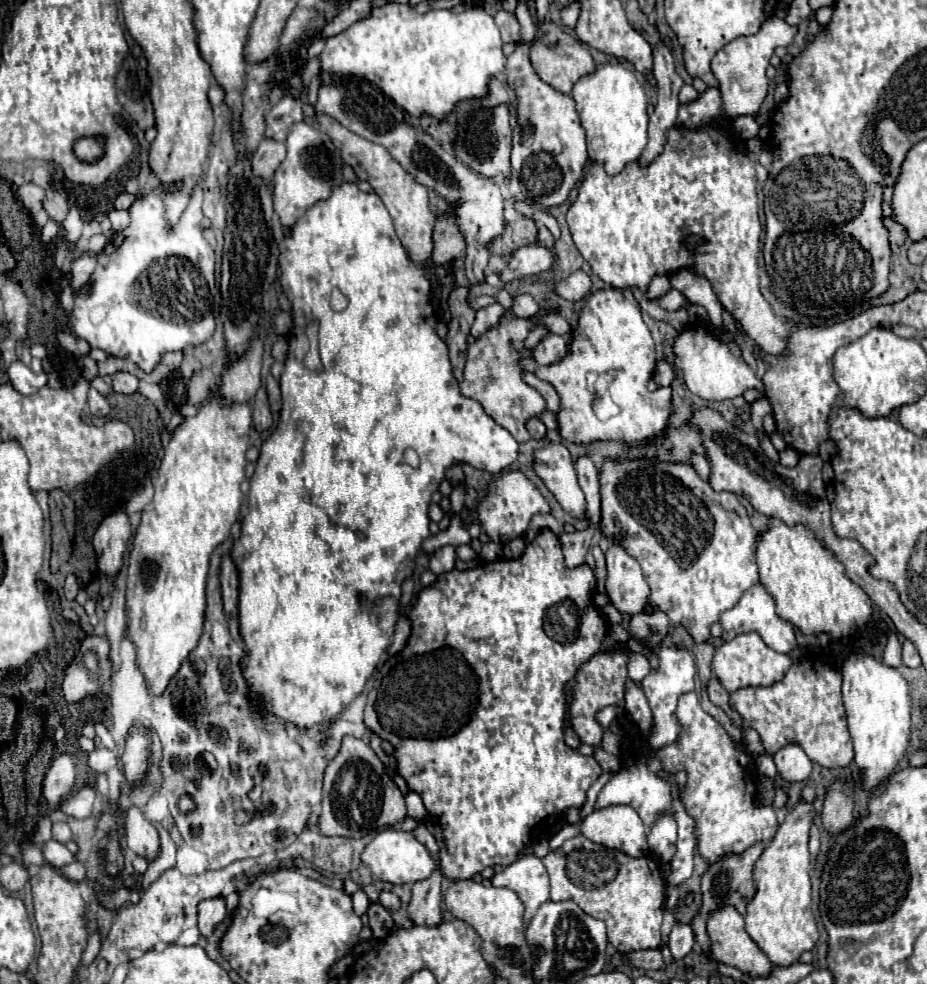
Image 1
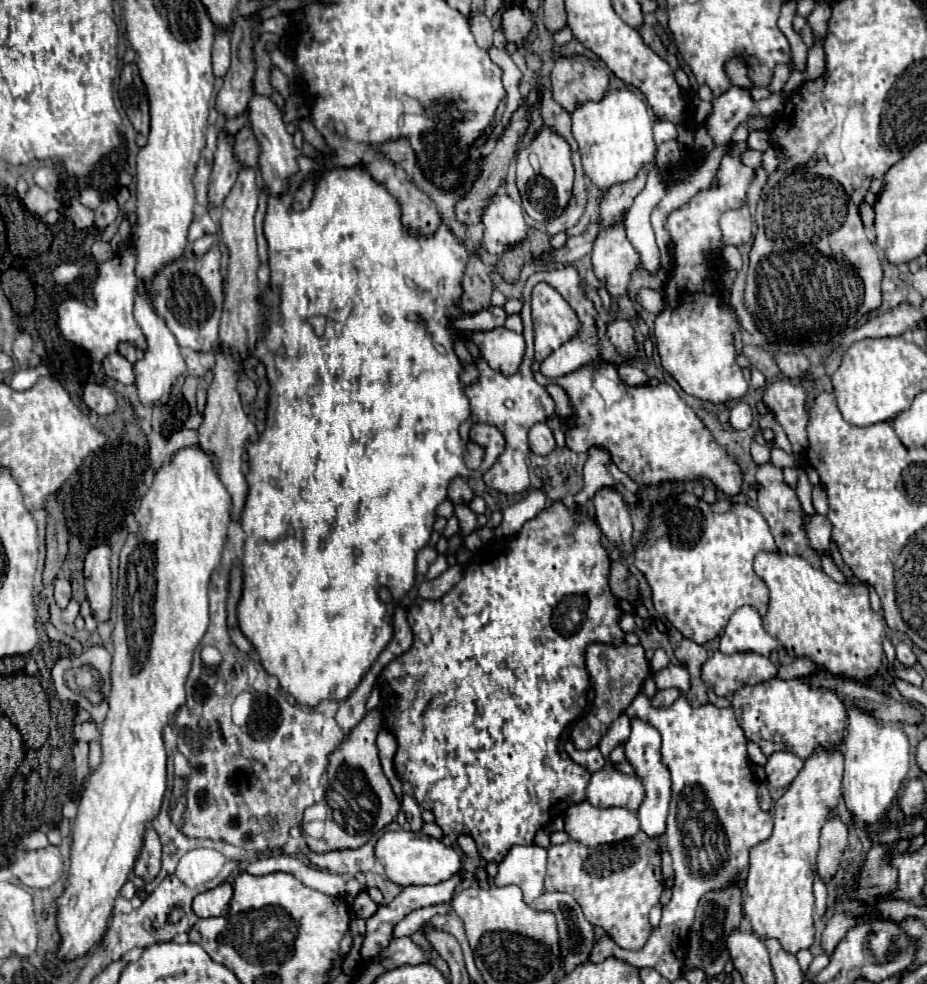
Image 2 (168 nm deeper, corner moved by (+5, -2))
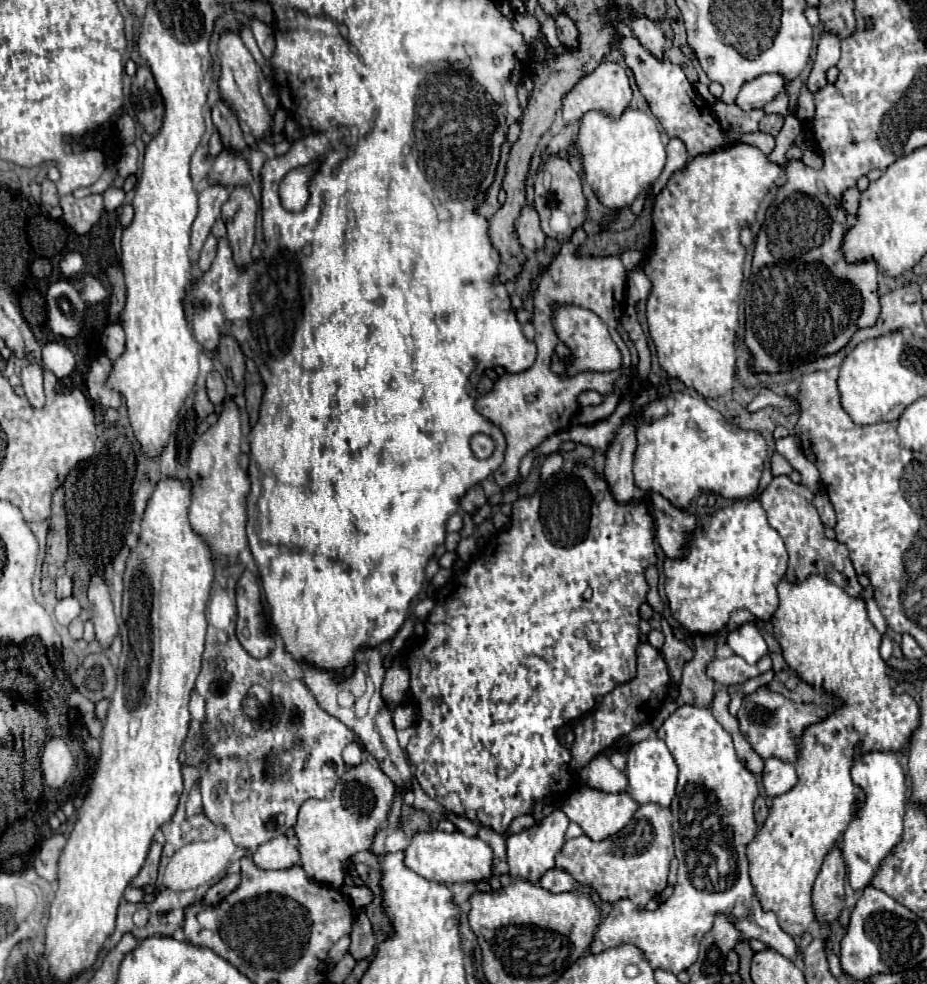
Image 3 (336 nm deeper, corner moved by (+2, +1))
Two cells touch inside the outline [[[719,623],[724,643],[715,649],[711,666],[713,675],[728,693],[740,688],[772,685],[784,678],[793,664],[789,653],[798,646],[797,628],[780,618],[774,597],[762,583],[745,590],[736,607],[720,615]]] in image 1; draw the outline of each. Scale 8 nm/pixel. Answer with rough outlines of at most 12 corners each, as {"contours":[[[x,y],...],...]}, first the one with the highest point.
{"contours":[[[762,583],[719,618],[728,642],[758,632],[777,652],[796,648],[796,630],[780,618]],[[758,632],[715,649],[711,666],[728,693],[775,684],[792,664]]]}

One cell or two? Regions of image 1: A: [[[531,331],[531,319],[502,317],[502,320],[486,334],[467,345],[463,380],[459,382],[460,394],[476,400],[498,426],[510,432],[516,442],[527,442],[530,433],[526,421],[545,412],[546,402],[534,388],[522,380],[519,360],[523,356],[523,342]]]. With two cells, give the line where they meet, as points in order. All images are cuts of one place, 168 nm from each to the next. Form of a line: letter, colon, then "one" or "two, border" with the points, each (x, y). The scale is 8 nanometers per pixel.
A: one

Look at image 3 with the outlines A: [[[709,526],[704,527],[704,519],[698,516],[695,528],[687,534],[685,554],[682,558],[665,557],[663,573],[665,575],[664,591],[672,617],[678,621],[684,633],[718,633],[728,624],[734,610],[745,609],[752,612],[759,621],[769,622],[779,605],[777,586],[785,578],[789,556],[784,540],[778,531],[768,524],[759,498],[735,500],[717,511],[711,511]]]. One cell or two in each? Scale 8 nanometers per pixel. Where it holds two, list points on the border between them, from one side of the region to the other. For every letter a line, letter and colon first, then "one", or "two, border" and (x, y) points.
A: one

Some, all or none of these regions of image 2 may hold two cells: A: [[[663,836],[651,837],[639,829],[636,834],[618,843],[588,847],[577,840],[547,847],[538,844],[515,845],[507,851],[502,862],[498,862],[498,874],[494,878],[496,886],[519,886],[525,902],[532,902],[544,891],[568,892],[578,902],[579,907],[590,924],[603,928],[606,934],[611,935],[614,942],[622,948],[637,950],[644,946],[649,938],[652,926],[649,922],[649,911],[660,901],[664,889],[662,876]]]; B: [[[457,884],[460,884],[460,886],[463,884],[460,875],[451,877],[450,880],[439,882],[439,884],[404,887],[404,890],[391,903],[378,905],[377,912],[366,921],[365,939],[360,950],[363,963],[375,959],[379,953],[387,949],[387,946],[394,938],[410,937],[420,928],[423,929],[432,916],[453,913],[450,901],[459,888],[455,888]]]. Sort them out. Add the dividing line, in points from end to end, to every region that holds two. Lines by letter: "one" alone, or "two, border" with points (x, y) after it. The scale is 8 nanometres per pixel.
A: two, border (548, 849), (543, 879), (544, 888)
B: two, border (449, 902), (435, 903), (413, 909), (394, 926), (392, 931), (394, 937)

